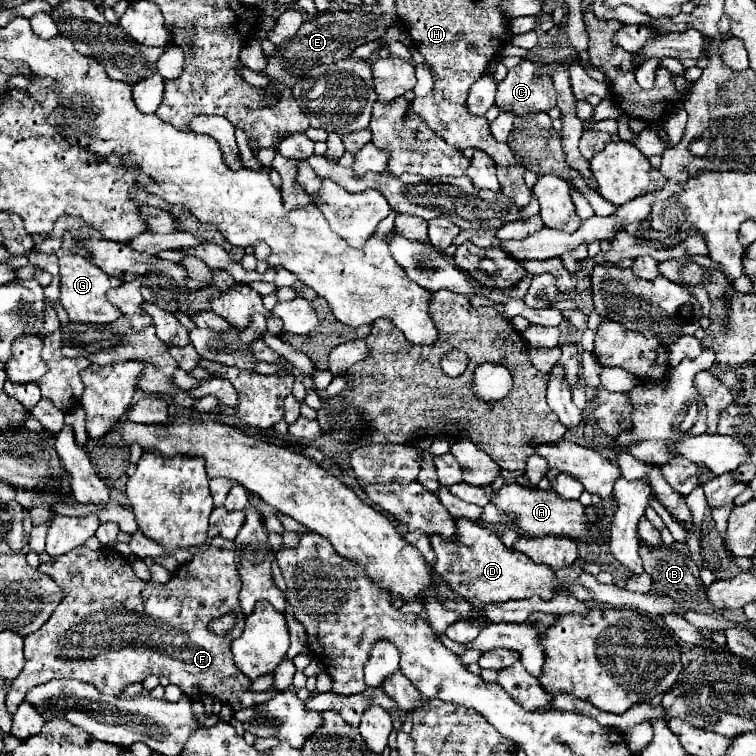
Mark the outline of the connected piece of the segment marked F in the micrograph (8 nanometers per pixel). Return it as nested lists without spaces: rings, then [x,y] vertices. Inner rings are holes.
[[[215,537],[209,547],[195,553],[195,557],[181,565],[167,583],[141,581],[129,561],[121,557],[115,549],[103,547],[91,551],[87,547],[75,547],[67,555],[55,559],[53,565],[39,565],[39,571],[55,579],[55,583],[63,589],[63,601],[51,615],[51,619],[35,633],[23,639],[25,649],[25,669],[13,681],[7,691],[7,711],[15,713],[25,695],[51,679],[79,679],[83,683],[95,685],[101,693],[121,695],[123,689],[131,683],[139,683],[149,675],[165,675],[173,685],[177,685],[187,697],[203,697],[209,695],[221,703],[231,705],[233,711],[243,707],[253,707],[259,703],[267,703],[267,699],[279,693],[275,687],[255,693],[251,691],[251,679],[247,679],[233,661],[231,641],[239,637],[243,631],[245,615],[239,611],[239,575],[235,571],[235,543],[223,537]],[[227,613],[235,613],[237,623],[227,635],[215,635],[209,629],[213,619],[219,619]]]

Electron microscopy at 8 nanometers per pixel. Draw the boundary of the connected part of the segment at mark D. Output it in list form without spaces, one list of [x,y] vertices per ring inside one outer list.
[[[457,519],[457,535],[457,541],[429,537],[431,547],[437,555],[435,573],[443,575],[443,579],[447,579],[447,583],[455,587],[459,595],[471,599],[477,611],[483,603],[503,603],[509,599],[523,599],[533,595],[549,601],[555,593],[571,595],[571,591],[567,591],[555,577],[555,571],[551,571],[543,563],[533,563],[531,559],[527,559],[527,555],[519,555],[507,549],[501,539],[489,529],[479,527],[477,523],[467,519]]]

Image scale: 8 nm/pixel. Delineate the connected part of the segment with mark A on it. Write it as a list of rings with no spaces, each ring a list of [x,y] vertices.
[[[505,483],[501,489],[495,491],[493,503],[497,505],[499,513],[513,517],[513,523],[529,537],[567,535],[573,539],[589,539],[585,507],[573,499],[571,501],[559,499],[559,495],[555,495],[553,491],[539,491],[539,489],[523,487],[519,483]]]

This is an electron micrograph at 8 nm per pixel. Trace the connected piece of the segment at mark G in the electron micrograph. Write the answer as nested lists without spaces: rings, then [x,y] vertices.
[[[63,233],[63,245],[57,251],[59,257],[59,273],[61,273],[61,281],[59,281],[59,301],[63,305],[63,309],[69,315],[69,321],[75,323],[95,323],[95,325],[103,325],[103,323],[113,323],[117,321],[119,309],[113,307],[111,303],[107,303],[105,293],[111,287],[119,287],[121,279],[117,277],[109,277],[107,273],[103,273],[99,267],[95,267],[91,263],[91,259],[87,259],[85,253],[71,253],[71,245],[73,245],[73,237],[69,233]]]

